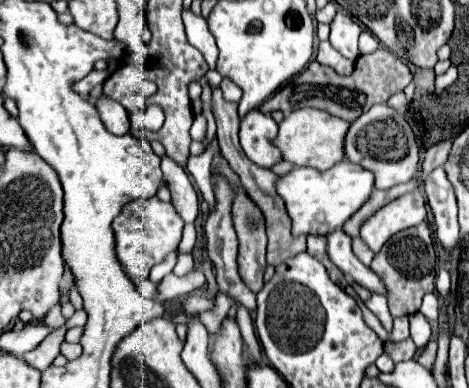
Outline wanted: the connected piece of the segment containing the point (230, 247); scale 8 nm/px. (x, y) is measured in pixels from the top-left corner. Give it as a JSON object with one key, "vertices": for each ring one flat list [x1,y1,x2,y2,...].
{"vertices":[[216,176,216,182,218,186,214,188,216,192,216,210,210,212,208,220,206,220,206,226,204,226,204,232,206,232,206,240,208,240,208,256,214,264,214,272,216,272,216,282,218,282,218,294,226,294,226,296,232,296,236,298,242,306,248,308,248,312,254,316,254,310,256,310,256,294,252,294,240,280,238,276,238,268,236,268,236,254,238,254,238,240,236,240,236,232,234,232,234,226,232,226,232,214,230,214,230,202,234,198,234,190,232,186]]}

